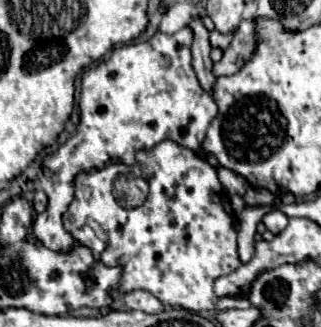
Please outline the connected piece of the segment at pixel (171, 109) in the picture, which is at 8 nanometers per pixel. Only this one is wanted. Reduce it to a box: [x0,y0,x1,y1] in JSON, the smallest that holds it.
[31,27,217,253]

